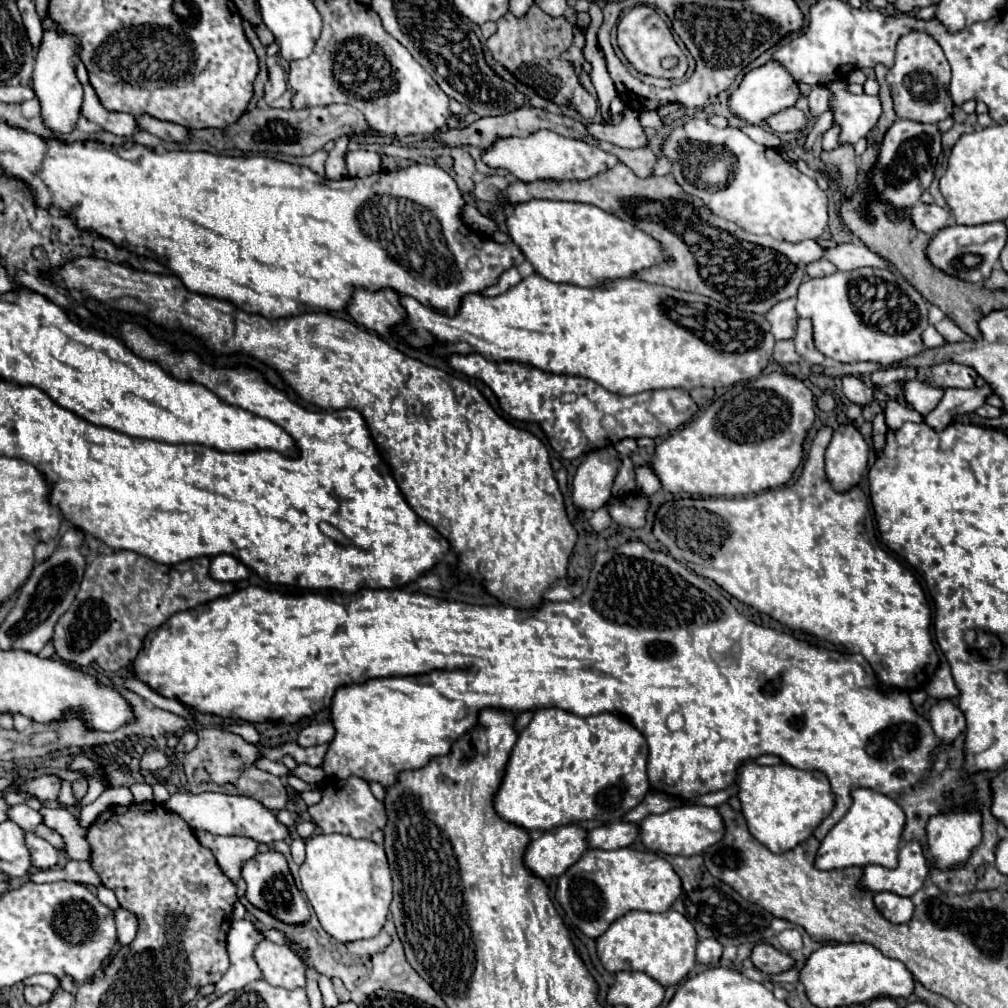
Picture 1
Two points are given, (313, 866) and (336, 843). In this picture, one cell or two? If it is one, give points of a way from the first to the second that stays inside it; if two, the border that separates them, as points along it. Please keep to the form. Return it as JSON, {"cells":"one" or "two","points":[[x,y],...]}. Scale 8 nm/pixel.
{"cells":"one","points":[[325,855]]}

